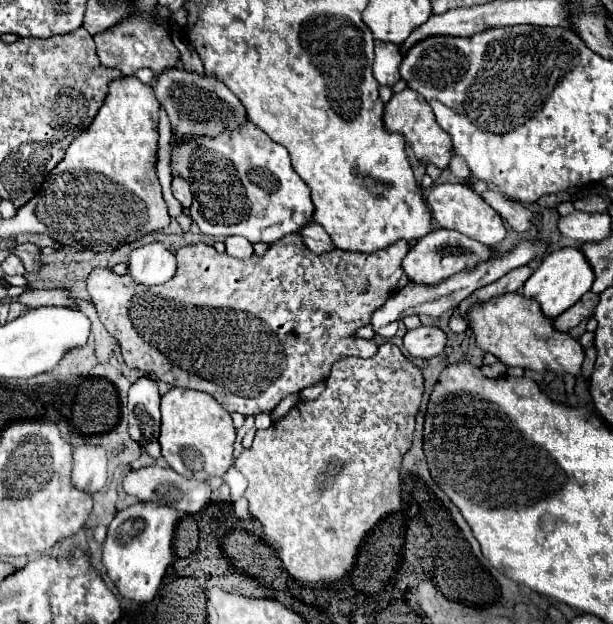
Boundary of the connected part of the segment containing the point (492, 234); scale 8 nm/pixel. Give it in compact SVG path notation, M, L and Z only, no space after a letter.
M437 184L437 186L433 186L427 202L433 210L433 218L437 220L437 224L441 228L457 230L457 232L461 232L477 242L483 242L487 246L495 246L497 242L501 242L505 238L503 218L479 194L475 194L465 184Z

